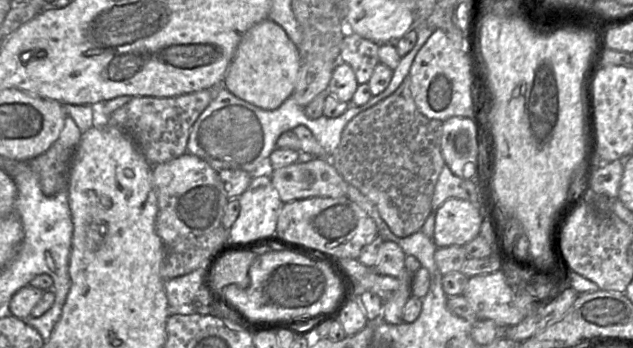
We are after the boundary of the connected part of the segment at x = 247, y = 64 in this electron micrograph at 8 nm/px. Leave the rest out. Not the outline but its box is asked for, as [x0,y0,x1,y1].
[223,18,301,110]

